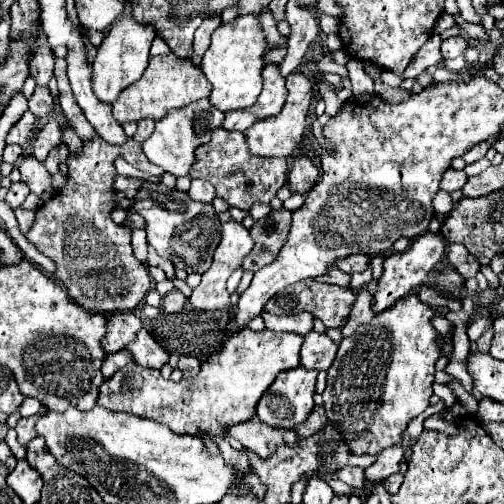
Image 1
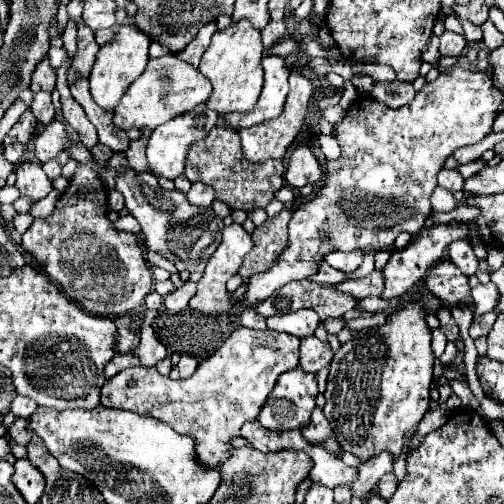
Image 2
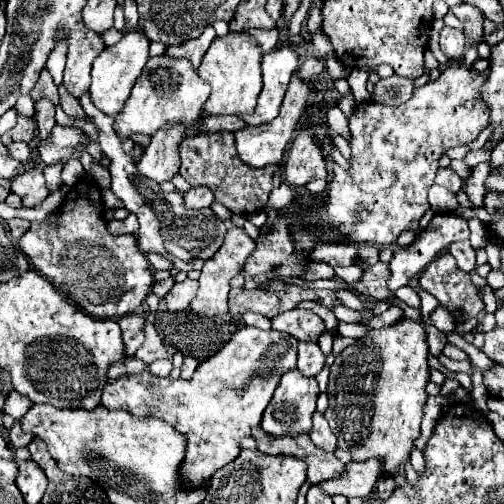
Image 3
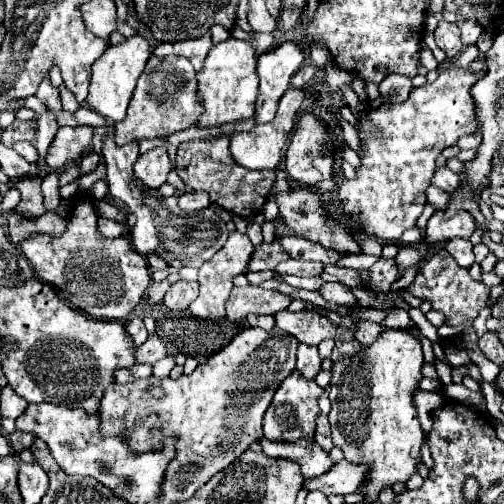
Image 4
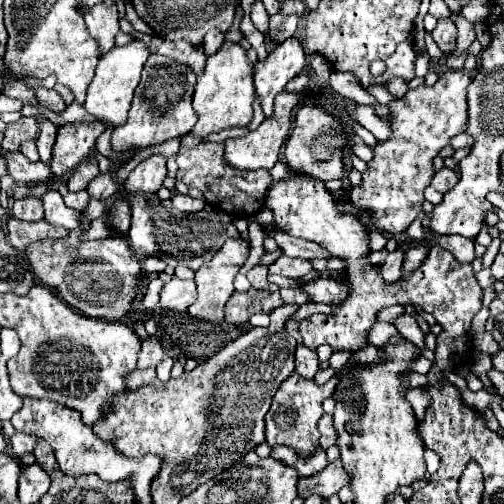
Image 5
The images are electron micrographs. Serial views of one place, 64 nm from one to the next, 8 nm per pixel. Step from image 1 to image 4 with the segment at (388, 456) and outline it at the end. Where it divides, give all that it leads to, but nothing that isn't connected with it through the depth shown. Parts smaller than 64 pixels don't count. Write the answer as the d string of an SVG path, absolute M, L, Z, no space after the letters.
M342 460L334 464L330 472L306 482L306 490L320 490L326 496L330 494L358 494L368 480L368 466L366 464L352 464Z

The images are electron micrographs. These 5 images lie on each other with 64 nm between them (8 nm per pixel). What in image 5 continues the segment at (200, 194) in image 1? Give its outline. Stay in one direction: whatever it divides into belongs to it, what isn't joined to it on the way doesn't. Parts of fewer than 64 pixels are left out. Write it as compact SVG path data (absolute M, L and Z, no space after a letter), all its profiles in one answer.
M174 194L172 196L172 204L182 210L182 212L198 212L206 206L206 200L202 198L192 198L192 196L182 196L182 194Z

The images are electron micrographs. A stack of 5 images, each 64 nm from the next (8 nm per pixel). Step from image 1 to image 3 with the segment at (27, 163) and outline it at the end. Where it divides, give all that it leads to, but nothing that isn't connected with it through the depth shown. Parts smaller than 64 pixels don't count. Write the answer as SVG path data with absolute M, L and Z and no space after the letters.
M26 166L12 180L12 192L16 192L24 206L36 206L48 196L48 188L44 182L44 174L40 166Z

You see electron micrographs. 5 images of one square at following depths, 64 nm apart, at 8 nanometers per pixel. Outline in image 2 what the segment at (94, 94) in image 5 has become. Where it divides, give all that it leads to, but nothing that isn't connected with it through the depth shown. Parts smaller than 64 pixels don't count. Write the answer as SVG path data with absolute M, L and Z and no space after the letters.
M122 24L118 26L114 40L100 48L96 62L92 66L92 72L90 72L90 92L98 106L102 106L104 110L112 110L120 102L126 88L144 72L146 62L148 62L150 42L152 38L140 28L136 28L134 24Z

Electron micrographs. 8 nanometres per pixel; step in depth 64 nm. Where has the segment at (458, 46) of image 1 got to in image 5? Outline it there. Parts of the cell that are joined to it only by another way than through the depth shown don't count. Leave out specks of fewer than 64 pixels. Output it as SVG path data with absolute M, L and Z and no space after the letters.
M450 18L438 20L438 26L432 32L432 38L444 54L454 52L456 50L456 26L454 26L454 22Z

